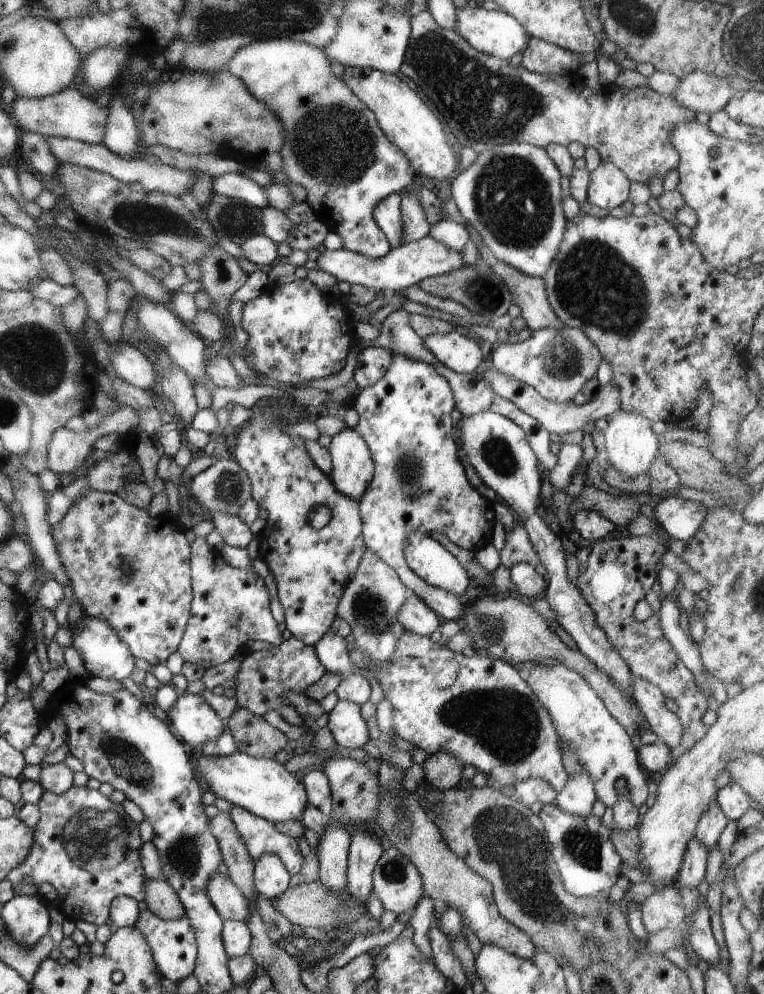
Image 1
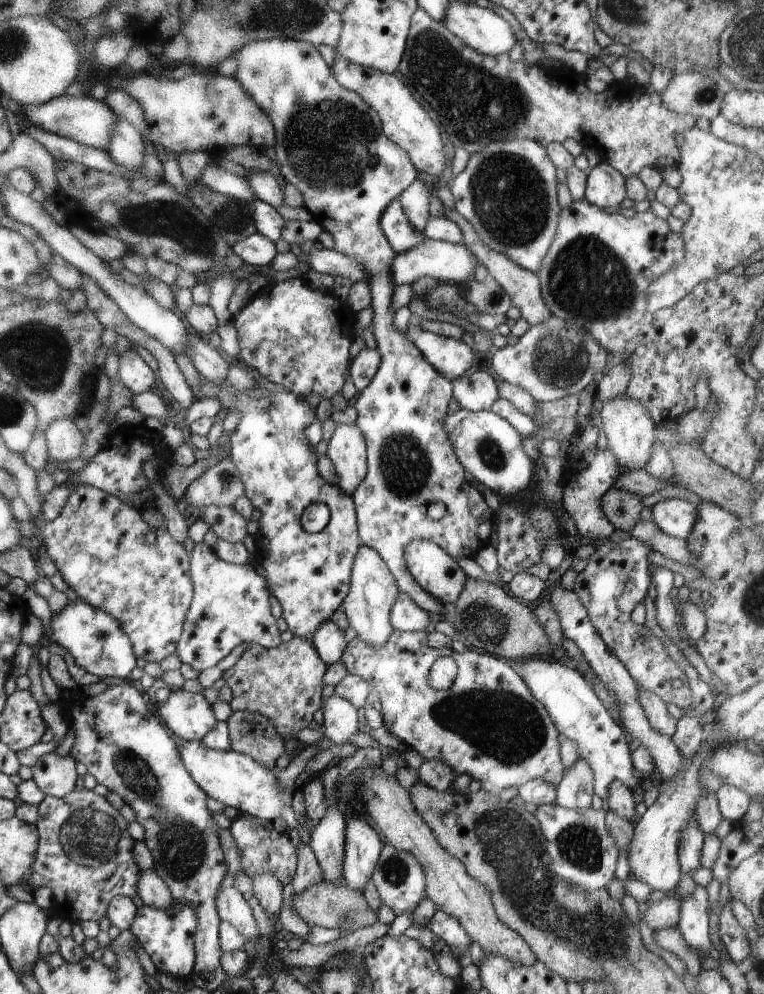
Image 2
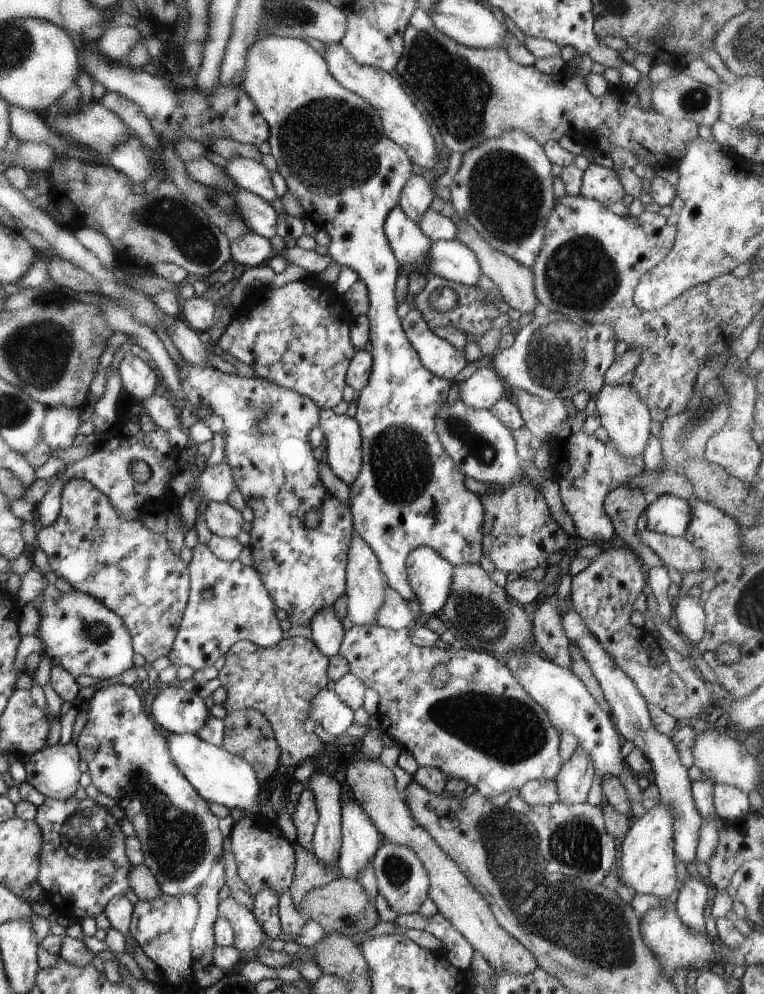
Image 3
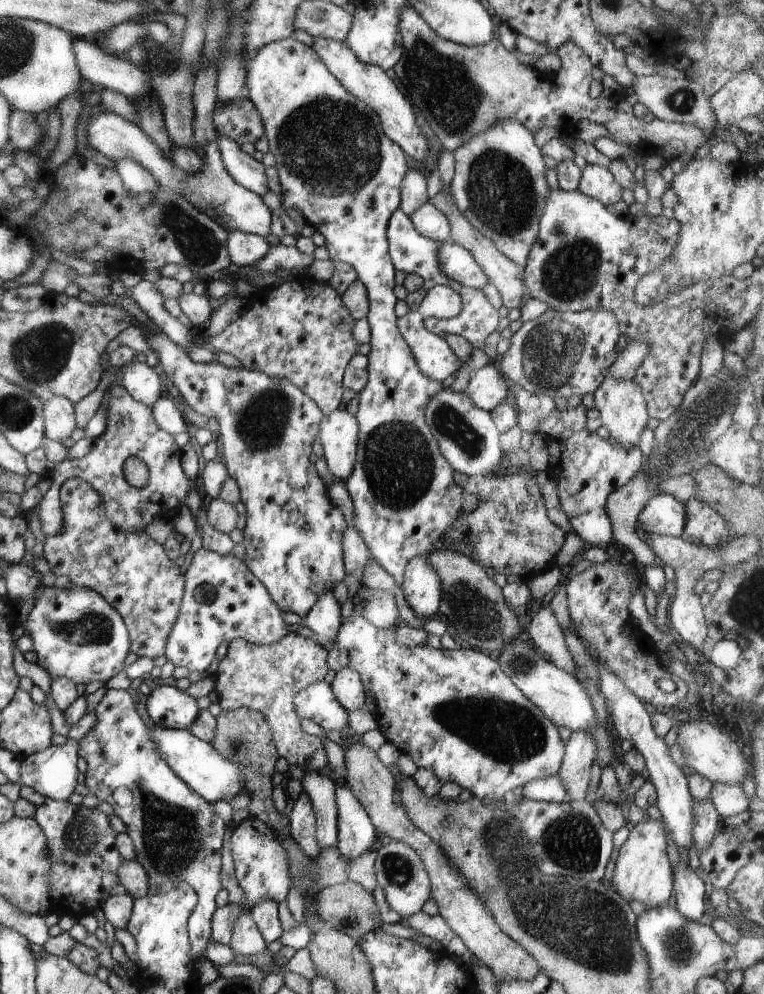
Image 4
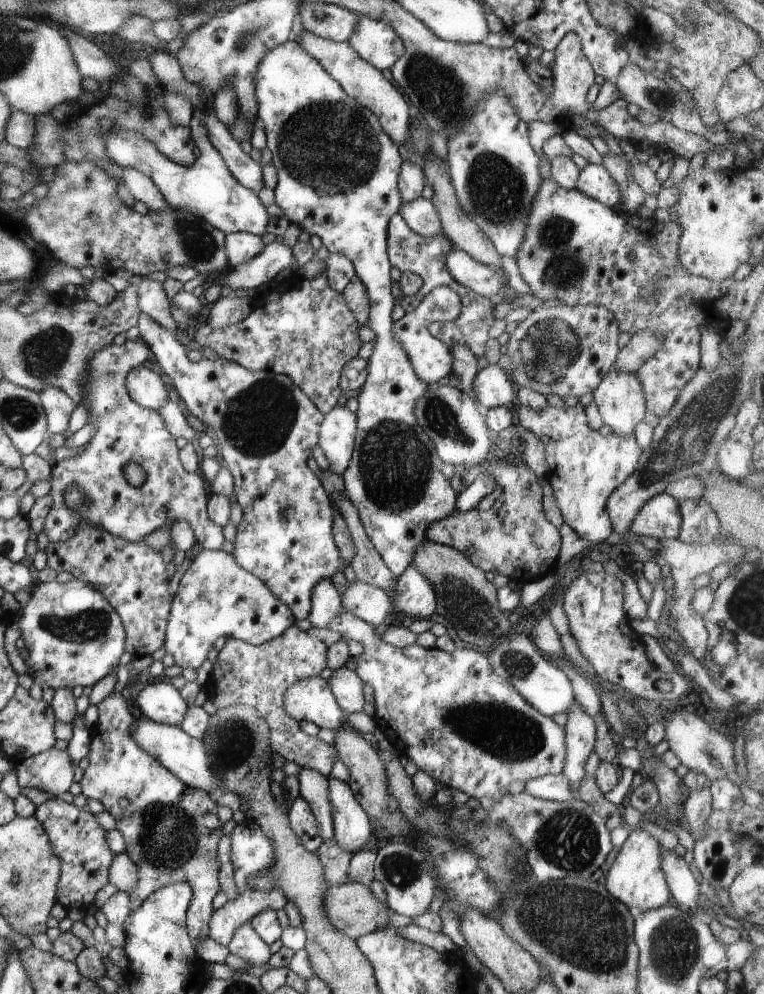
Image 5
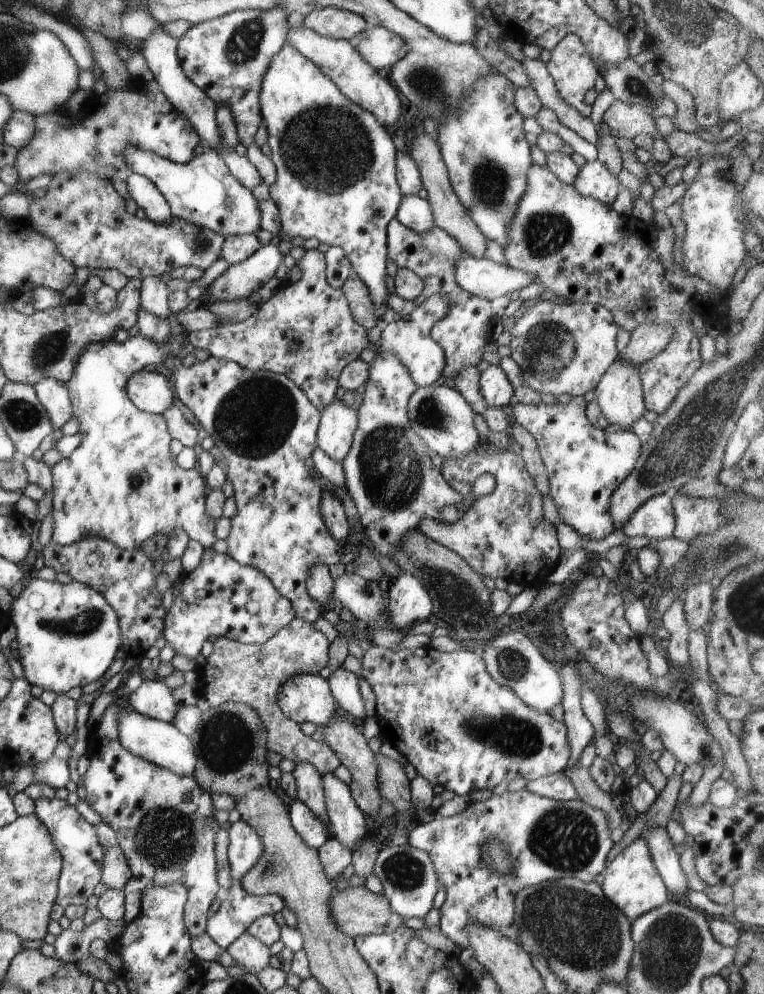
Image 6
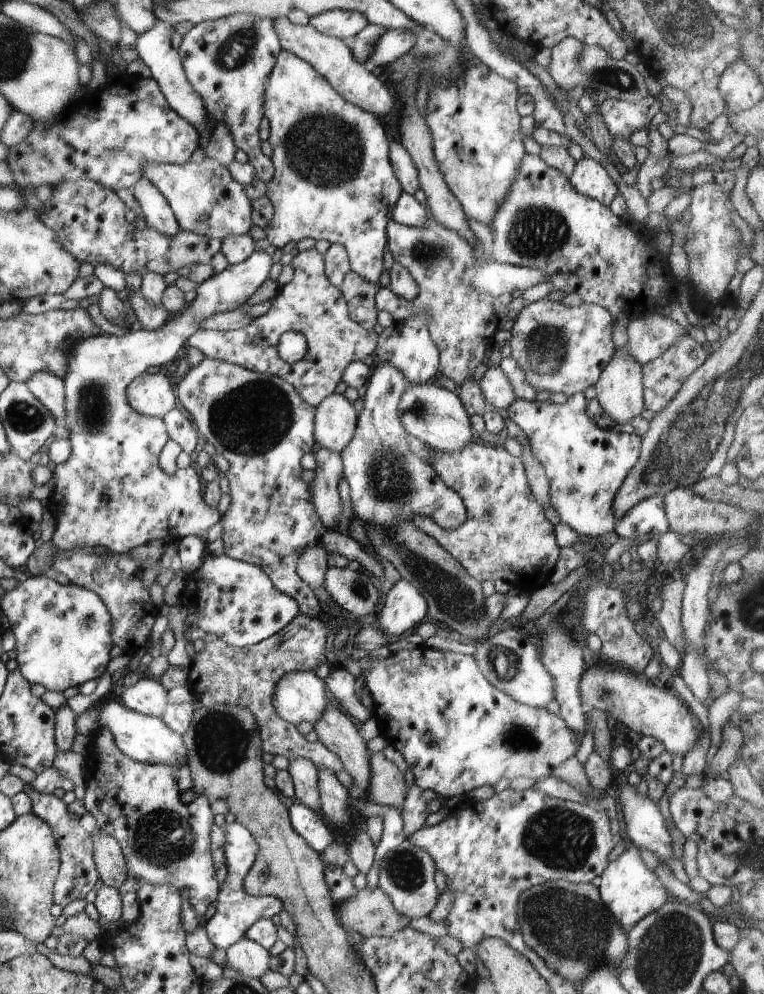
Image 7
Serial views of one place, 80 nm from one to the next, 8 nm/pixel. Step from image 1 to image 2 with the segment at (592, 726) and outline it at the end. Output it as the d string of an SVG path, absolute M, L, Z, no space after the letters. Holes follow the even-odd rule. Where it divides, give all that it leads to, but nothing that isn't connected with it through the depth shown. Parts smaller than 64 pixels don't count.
M530 657L511 661L513 669L524 680L532 696L541 702L557 726L560 735L577 742L577 750L592 769L595 778L594 792L603 800L609 796L612 781L625 784L633 792L642 796L644 781L634 776L634 767L626 741L626 731L604 706L601 698L594 692L593 685L584 680L574 667L567 667L562 662L548 662L544 658Z

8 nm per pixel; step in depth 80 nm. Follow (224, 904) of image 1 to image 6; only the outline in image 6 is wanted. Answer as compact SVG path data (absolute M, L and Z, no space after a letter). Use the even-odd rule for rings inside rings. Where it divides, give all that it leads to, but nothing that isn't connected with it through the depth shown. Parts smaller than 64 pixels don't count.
M247 932L241 934L225 951L234 959L236 965L242 966L245 973L257 975L269 966L269 947Z

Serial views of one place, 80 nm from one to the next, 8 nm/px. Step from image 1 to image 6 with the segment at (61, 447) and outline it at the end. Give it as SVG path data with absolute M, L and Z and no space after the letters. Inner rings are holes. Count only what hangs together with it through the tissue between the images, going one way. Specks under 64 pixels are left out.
M46 377L34 386L38 400L45 406L51 423L59 431L63 424L72 419L72 405L69 390L64 383L55 378Z

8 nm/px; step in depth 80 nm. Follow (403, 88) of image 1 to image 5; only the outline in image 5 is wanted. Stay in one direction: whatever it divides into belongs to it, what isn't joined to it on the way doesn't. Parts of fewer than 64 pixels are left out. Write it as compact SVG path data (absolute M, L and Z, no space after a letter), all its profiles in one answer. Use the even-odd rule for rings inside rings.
M302 31L299 37L294 38L308 54L311 54L324 67L324 70L334 79L342 90L367 108L380 121L380 126L386 134L398 145L408 140L408 122L410 122L410 106L404 96L387 80L382 71L374 68L369 62L362 60L348 41L333 41L323 39L310 31Z

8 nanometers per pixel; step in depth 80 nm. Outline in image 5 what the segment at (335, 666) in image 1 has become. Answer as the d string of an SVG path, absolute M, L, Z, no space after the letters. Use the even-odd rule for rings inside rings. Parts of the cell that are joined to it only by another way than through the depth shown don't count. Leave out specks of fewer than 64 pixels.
M322 579L311 592L309 620L319 628L329 628L329 622L338 616L341 607L340 590L330 579Z

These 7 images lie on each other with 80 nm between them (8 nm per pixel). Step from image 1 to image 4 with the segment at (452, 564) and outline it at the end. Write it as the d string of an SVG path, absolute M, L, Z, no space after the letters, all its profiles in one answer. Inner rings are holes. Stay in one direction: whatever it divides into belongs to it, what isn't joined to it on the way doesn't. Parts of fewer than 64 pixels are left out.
M418 555L406 565L401 582L401 600L420 617L436 616L442 598L441 580L426 555Z

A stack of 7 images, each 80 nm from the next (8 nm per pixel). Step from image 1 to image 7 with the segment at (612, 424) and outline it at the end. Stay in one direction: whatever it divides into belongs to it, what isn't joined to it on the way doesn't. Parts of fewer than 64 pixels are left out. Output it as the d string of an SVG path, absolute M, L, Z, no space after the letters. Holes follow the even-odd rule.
M626 347L616 349L611 361L602 369L602 374L594 388L596 388L596 400L604 412L607 412L607 415L617 423L630 422L645 408L642 364L633 357Z

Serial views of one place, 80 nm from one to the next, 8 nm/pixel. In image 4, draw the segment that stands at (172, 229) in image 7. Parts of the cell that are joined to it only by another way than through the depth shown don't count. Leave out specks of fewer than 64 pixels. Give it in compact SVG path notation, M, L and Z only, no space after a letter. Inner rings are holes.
M120 159L115 163L116 171L120 175L125 189L132 196L136 197L138 194L148 192L154 198L158 194L160 186L147 168L130 159Z

